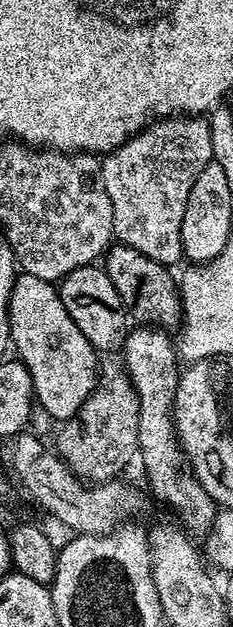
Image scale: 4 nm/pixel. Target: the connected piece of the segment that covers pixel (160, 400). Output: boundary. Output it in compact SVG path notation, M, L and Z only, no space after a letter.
M135 327L128 332L127 342L121 350L121 358L127 364L126 376L135 384L139 399L139 448L143 469L151 480L151 489L167 505L172 505L183 520L182 528L188 534L206 534L215 524L217 506L201 487L195 474L188 471L183 446L175 434L175 396L179 387L181 358L177 345L162 328Z

